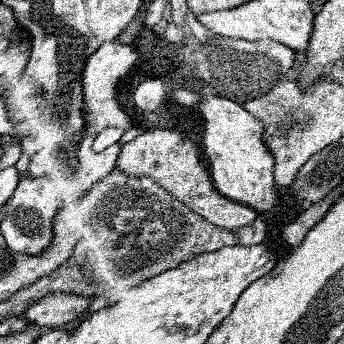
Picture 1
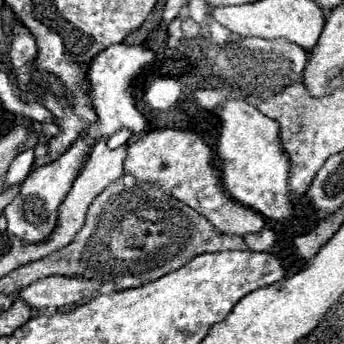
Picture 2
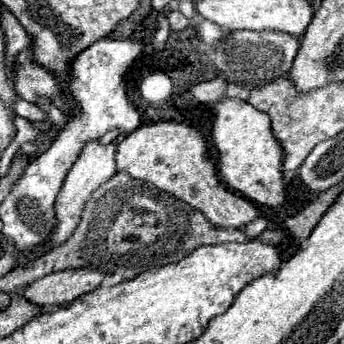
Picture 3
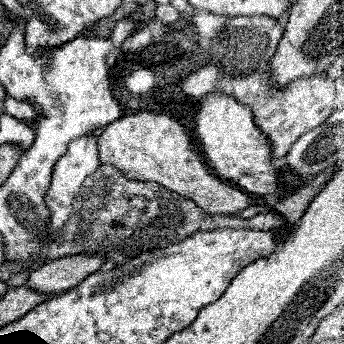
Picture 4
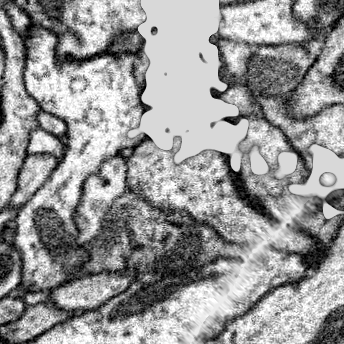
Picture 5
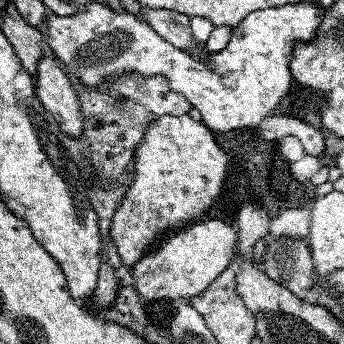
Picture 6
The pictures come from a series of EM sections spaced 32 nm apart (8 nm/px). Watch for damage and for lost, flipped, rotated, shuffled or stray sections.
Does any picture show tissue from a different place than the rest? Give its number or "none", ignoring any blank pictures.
none

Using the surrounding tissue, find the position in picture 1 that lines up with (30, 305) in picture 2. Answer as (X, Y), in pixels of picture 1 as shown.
(40, 324)

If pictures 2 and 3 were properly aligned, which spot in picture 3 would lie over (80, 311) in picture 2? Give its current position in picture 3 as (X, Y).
(80, 306)

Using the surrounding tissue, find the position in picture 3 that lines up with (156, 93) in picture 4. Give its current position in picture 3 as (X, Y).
(172, 100)

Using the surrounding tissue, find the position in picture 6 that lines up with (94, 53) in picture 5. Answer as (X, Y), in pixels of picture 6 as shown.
(292, 77)

